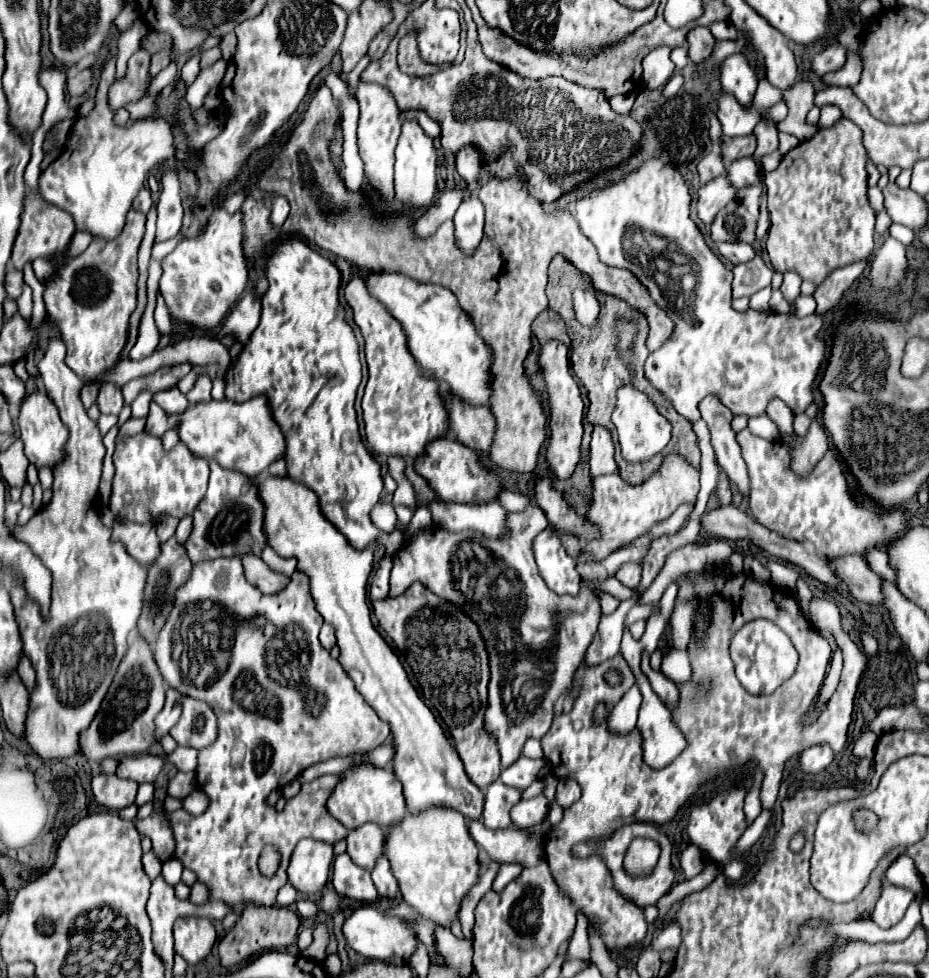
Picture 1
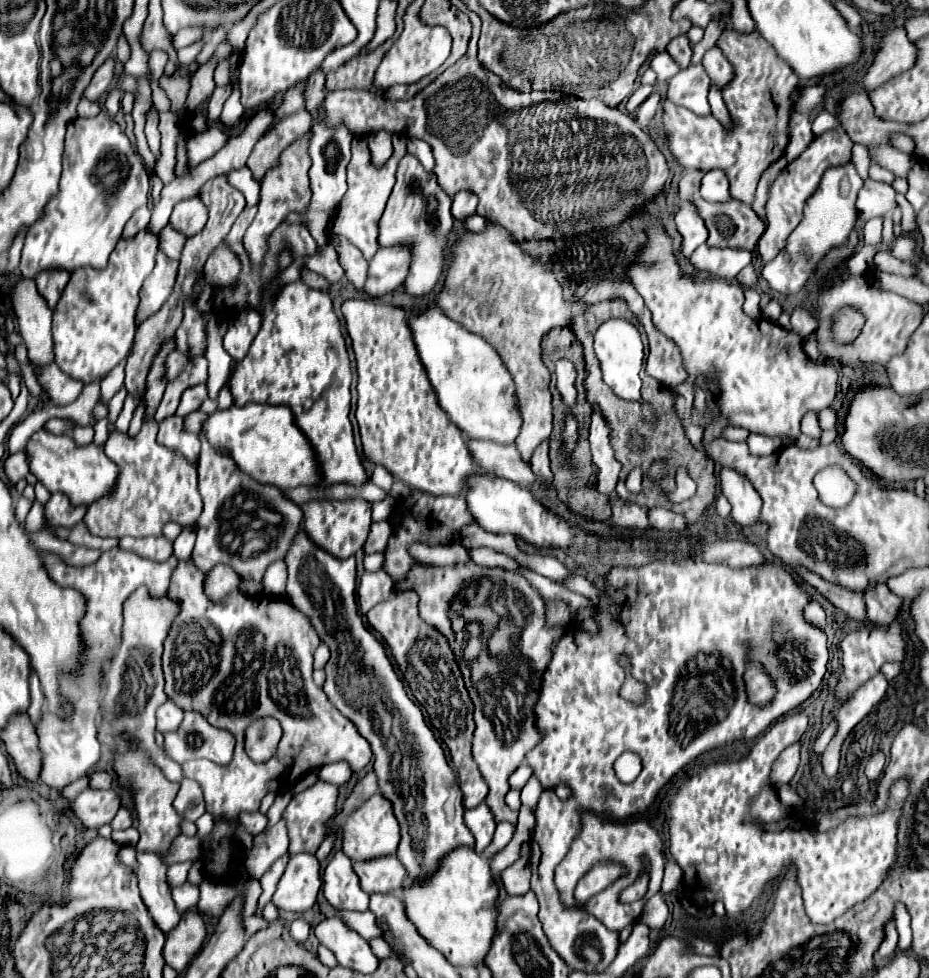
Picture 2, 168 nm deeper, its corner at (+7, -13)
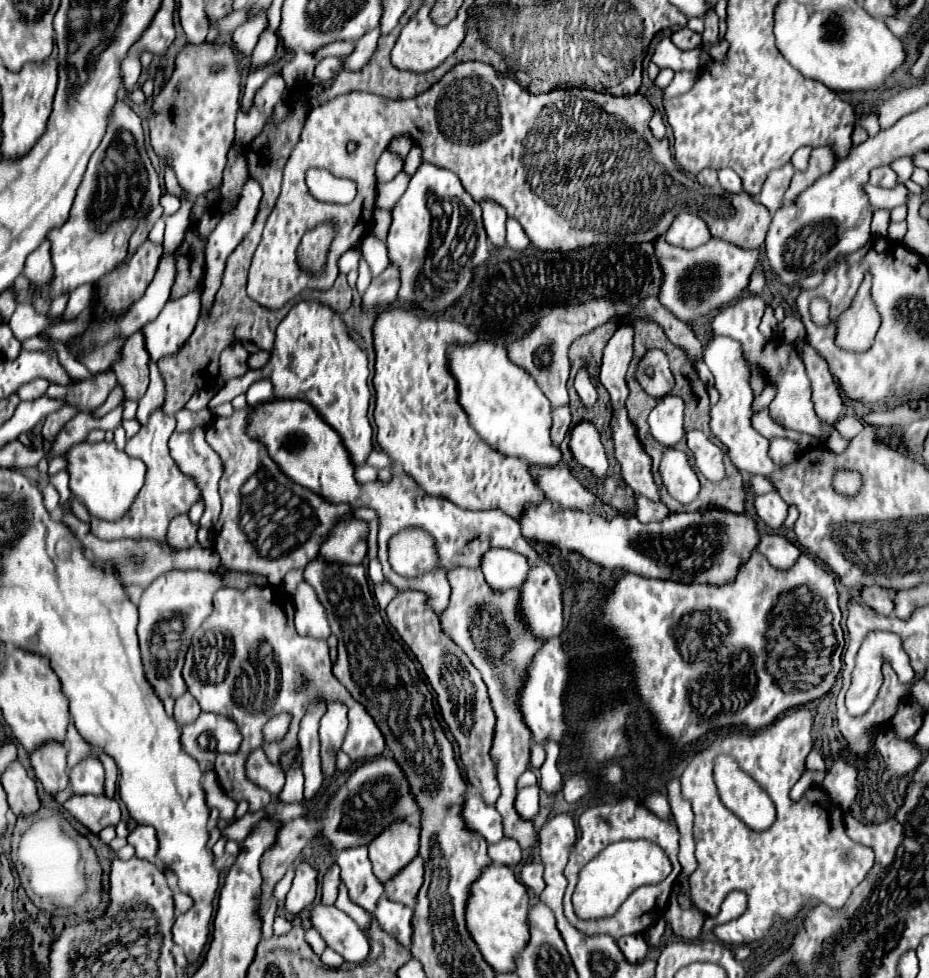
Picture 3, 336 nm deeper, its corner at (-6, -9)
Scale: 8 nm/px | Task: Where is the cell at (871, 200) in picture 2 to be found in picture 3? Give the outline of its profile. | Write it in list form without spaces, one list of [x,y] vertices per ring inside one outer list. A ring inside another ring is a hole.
[[[875,167],[873,171],[871,171],[871,177],[881,177],[879,181],[877,181],[877,185],[879,187],[885,187],[885,189],[893,189],[895,185],[897,185],[897,175],[895,175],[895,171],[891,169],[891,167]]]

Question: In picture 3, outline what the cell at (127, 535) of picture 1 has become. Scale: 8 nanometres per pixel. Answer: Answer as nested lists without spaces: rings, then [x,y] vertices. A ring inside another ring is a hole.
[[[179,515],[169,525],[167,541],[175,549],[189,549],[189,547],[197,545],[197,529],[199,529],[199,525],[191,523],[189,515]]]

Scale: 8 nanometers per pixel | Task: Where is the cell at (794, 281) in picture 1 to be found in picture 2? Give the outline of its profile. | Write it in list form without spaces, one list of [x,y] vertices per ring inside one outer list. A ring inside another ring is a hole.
[[[852,163],[824,173],[820,187],[814,193],[814,197],[810,197],[810,201],[806,203],[804,219],[798,225],[798,229],[794,229],[794,233],[790,235],[786,249],[774,261],[766,263],[762,269],[762,277],[768,281],[770,289],[774,289],[782,295],[798,293],[804,287],[814,265],[820,261],[820,257],[824,257],[830,247],[842,245],[846,241],[848,233],[852,231],[852,227],[856,223],[858,211],[856,211],[854,203],[856,203],[856,193],[860,187],[862,187],[862,179],[858,177]],[[844,181],[848,181],[848,185],[850,185],[848,191],[842,191]]]

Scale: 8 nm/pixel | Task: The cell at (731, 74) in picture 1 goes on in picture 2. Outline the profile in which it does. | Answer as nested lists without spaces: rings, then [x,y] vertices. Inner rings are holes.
[[[712,47],[710,51],[706,51],[702,63],[706,65],[706,71],[708,71],[714,87],[724,91],[724,87],[728,87],[732,83],[734,69],[732,69],[730,61],[726,61],[726,57],[722,55],[722,51],[718,47]]]

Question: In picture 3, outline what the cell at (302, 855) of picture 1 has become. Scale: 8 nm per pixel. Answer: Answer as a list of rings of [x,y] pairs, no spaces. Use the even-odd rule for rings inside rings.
[[[299,863],[295,867],[295,879],[285,899],[285,909],[289,913],[299,913],[309,907],[317,893],[317,871],[309,863]]]

